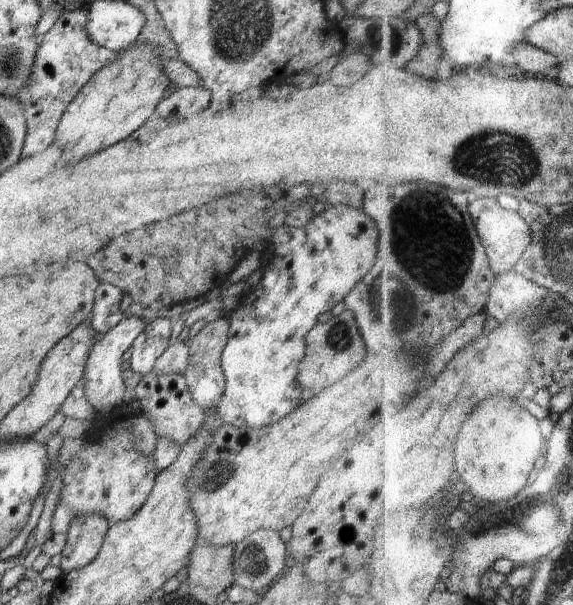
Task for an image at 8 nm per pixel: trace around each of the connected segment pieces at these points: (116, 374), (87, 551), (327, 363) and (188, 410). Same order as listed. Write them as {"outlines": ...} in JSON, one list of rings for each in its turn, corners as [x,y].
{"outlines":[[[[128,316],[122,318],[120,322],[104,333],[100,342],[94,343],[88,360],[86,361],[86,370],[84,370],[84,394],[86,400],[96,408],[96,411],[113,408],[122,403],[125,391],[124,380],[122,379],[122,354],[128,350],[133,342],[142,334],[147,323],[140,320],[138,316]]],[[[98,512],[76,516],[68,528],[66,544],[60,553],[60,570],[66,574],[94,562],[110,525]]],[[[344,310],[342,314],[334,316],[324,322],[324,324],[318,323],[306,336],[304,336],[304,358],[300,362],[300,370],[298,370],[298,382],[303,389],[310,389],[315,392],[321,391],[328,386],[332,386],[342,380],[348,372],[352,372],[360,362],[368,358],[368,352],[366,346],[360,336],[359,328],[356,324],[354,314]]],[[[150,372],[143,375],[135,392],[138,408],[141,414],[152,422],[157,438],[172,440],[174,444],[181,447],[194,436],[194,432],[202,428],[206,411],[194,402],[184,375],[164,374],[160,376],[156,372]]]]}

